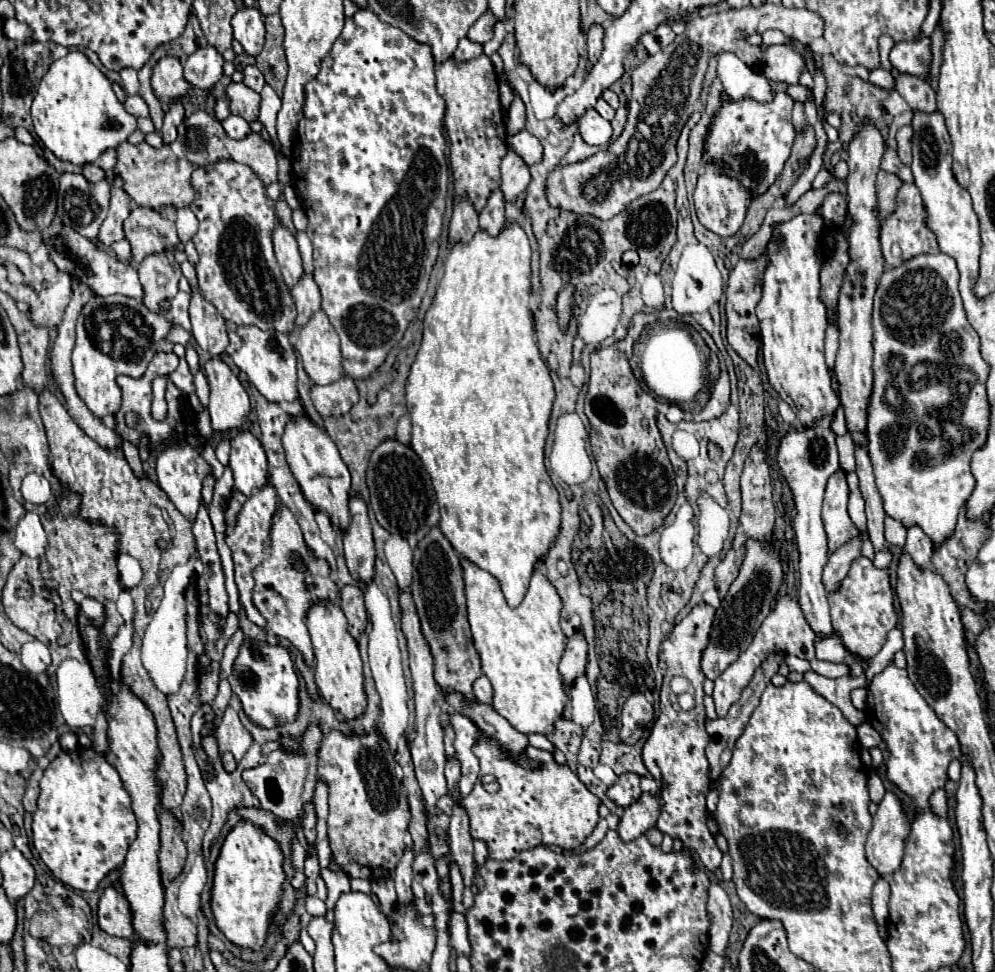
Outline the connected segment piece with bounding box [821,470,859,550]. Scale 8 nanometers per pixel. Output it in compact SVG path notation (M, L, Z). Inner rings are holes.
M837 470L827 482L823 512L821 512L829 540L829 550L835 550L837 546L857 536L859 532L847 514L847 498L849 498L849 488L845 482L845 472Z

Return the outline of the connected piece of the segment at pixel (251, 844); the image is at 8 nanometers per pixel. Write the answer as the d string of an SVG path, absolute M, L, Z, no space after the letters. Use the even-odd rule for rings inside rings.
M239 820L227 834L219 858L215 862L211 886L211 912L217 928L225 938L253 952L261 952L267 944L273 916L279 912L283 898L283 852L281 844L249 820Z

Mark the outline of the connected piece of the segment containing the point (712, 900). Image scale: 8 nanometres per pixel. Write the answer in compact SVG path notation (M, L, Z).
M719 884L709 886L709 900L707 900L707 912L709 912L709 950L723 954L727 946L727 936L733 924L733 912L731 902L725 890Z

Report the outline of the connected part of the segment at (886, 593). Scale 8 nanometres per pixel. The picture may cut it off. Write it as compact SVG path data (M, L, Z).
M865 556L853 560L847 578L835 594L829 594L829 608L835 632L843 638L845 646L865 660L871 660L887 640L887 632L897 626L897 612L893 608L893 590L889 572L879 570Z

